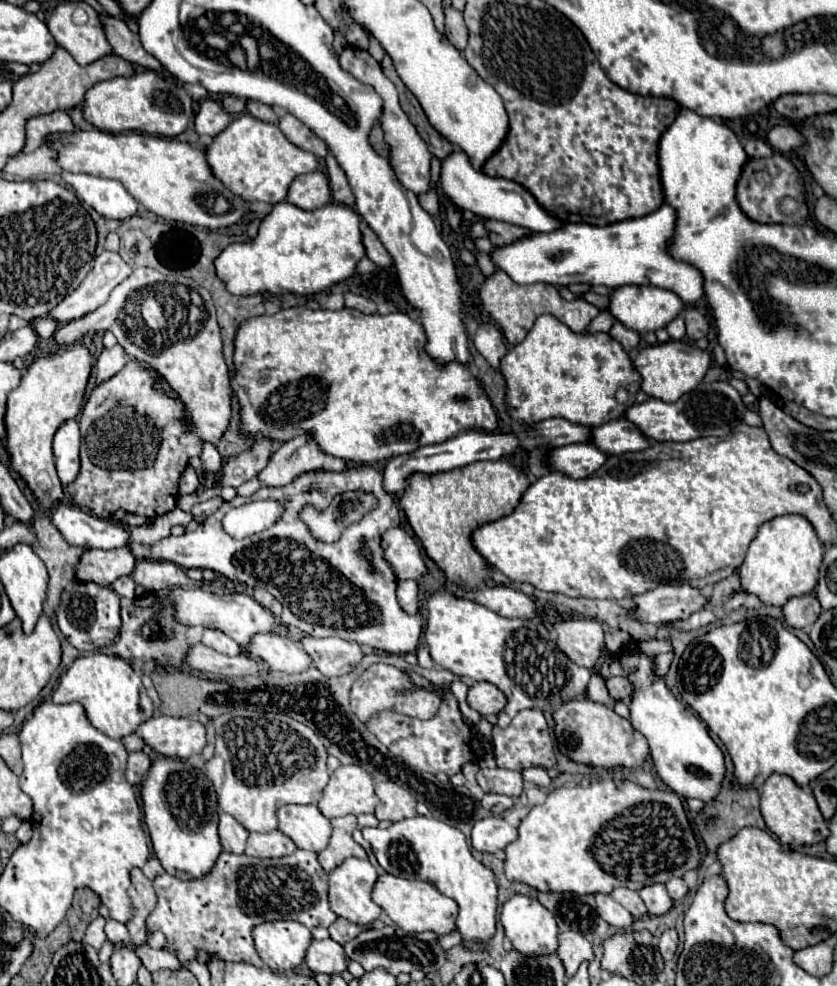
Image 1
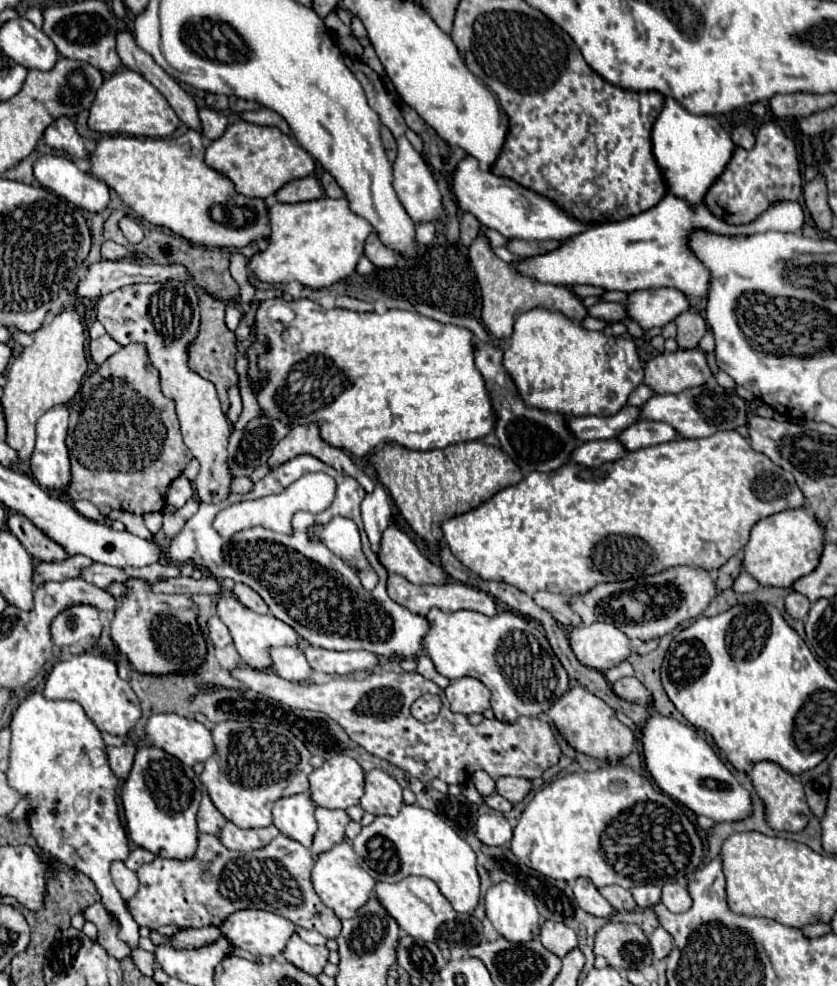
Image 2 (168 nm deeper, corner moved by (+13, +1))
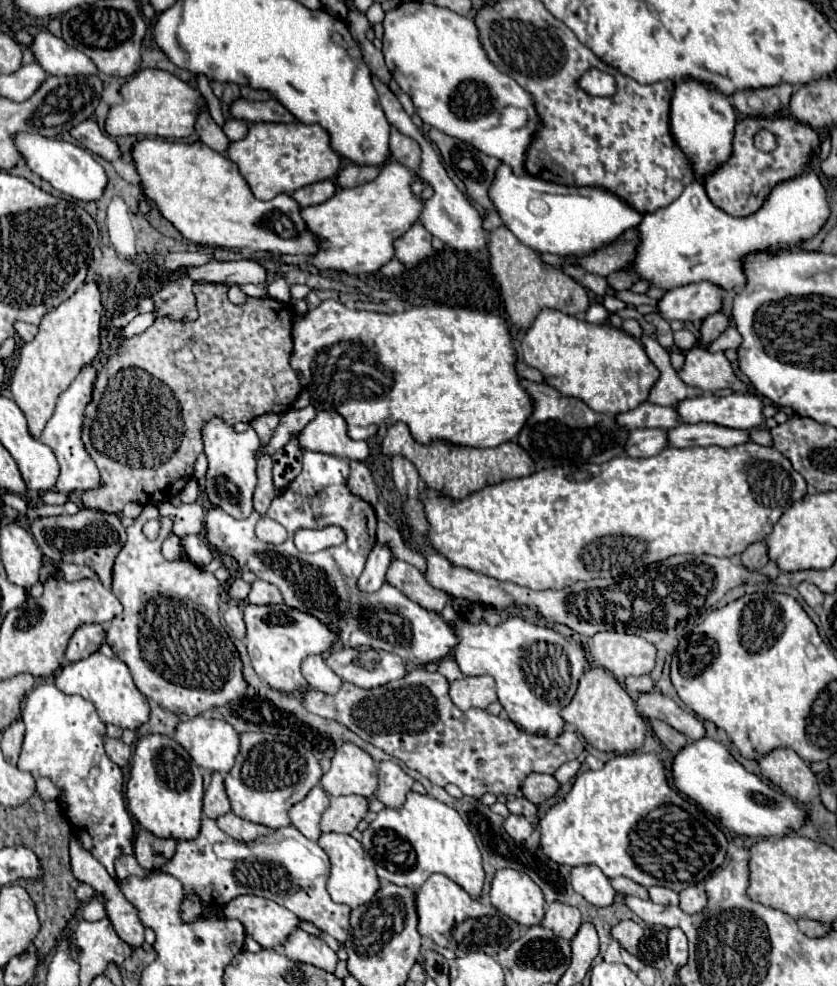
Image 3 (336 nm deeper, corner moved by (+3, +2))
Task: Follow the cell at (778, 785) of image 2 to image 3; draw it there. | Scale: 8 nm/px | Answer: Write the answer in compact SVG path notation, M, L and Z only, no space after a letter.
M775 748L759 758L759 768L765 778L779 786L793 800L809 804L819 794L817 778L809 764L791 748Z

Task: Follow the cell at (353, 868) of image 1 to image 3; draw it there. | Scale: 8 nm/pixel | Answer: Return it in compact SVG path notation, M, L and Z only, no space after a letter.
M337 832L321 834L321 838L317 842L327 852L329 860L331 860L327 892L333 898L333 902L341 902L351 908L357 908L357 906L369 902L375 896L375 892L379 890L379 878L375 874L375 864L371 860L371 856L363 850L361 842L357 842L349 834L337 834Z

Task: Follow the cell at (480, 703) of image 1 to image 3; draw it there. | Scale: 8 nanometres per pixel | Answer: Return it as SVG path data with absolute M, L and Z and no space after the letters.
M467 676L463 680L455 680L451 682L449 696L461 710L487 708L497 702L495 680L491 676Z

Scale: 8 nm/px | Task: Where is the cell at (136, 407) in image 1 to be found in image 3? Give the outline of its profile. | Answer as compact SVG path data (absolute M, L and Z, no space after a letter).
M195 282L193 284L195 298L197 298L197 310L199 318L195 322L171 322L171 318L157 318L151 328L147 328L143 334L137 334L133 338L127 338L117 352L109 358L109 362L99 370L95 390L93 390L93 400L85 408L85 418L83 418L83 444L89 452L89 456L95 460L99 472L101 472L101 486L95 490L83 492L83 504L91 510L101 510L101 512L113 512L121 514L123 506L137 500L143 506L147 504L159 504L171 500L177 492L185 488L189 478L193 478L193 464L195 458L203 452L203 438L201 438L201 428L207 424L211 418L221 418L221 420L231 420L231 426L237 422L251 422L257 416L263 414L283 414L287 412L293 402L299 398L303 384L299 382L299 374L295 374L289 358L291 358L291 326L295 320L295 310L291 304L273 300L273 298L247 298L245 304L233 304L227 298L227 286L225 284L211 284L211 282Z

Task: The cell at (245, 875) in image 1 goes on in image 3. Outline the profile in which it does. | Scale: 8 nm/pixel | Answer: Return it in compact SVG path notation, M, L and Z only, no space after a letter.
M203 818L199 836L193 840L179 840L175 858L171 858L171 862L167 862L167 866L163 866L161 870L181 880L185 892L199 894L205 904L213 900L217 906L223 906L241 894L263 896L289 908L299 920L311 922L313 926L331 934L339 942L347 940L351 908L333 902L329 892L325 890L329 874L329 858L323 852L323 848L319 848L317 842L305 838L295 826L287 826L255 840L253 844L243 844L243 854L231 860L221 858L213 852L215 842L235 844L235 840L227 836L217 826L215 820Z

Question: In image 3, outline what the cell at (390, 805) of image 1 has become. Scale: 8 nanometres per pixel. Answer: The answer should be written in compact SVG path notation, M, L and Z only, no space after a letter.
M385 760L379 762L379 790L377 798L387 806L387 808L399 808L405 802L407 792L413 786L413 778L403 772L403 768L393 762Z

